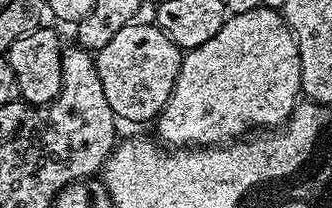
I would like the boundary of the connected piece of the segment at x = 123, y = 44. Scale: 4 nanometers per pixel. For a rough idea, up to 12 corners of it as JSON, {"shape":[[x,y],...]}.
{"shape":[[135,21],[95,56],[121,122],[153,122],[182,49]]}

